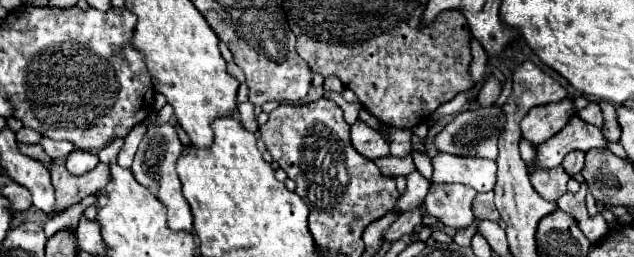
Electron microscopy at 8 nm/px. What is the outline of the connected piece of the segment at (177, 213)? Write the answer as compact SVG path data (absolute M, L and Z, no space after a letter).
M152 111L150 117L146 119L146 135L136 151L134 163L132 163L132 173L136 181L144 187L148 187L166 207L168 207L168 225L174 231L192 231L192 213L188 201L182 197L182 183L176 173L176 161L180 159L184 145L178 139L176 127L172 123L154 123L154 117L158 117L158 111Z

